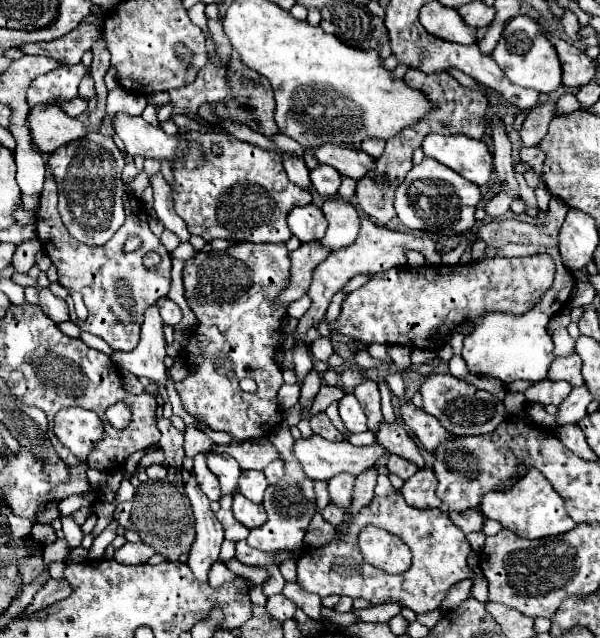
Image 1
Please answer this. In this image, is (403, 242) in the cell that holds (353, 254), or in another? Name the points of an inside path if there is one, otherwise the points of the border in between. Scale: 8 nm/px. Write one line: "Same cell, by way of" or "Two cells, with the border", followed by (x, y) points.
Same cell, by way of (378, 247)

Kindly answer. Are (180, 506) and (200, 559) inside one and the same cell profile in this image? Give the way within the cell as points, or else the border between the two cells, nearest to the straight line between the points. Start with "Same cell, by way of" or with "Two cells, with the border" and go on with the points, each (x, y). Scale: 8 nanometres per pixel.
Two cells, with the border (185, 482), (185, 494), (190, 500), (196, 532), (195, 541), (189, 552)

